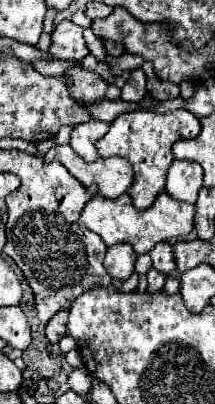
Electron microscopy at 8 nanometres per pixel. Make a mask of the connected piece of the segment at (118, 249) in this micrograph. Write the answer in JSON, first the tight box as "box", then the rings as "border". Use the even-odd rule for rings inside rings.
{"box":[104,243,136,279],"border":[[[118,243],[118,245],[108,247],[104,267],[112,277],[128,279],[134,271],[134,261],[136,261],[134,249],[128,243]]]}

